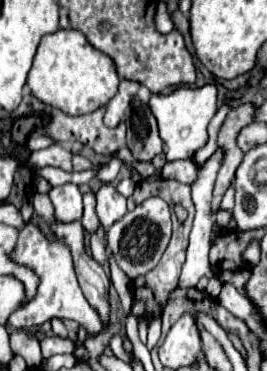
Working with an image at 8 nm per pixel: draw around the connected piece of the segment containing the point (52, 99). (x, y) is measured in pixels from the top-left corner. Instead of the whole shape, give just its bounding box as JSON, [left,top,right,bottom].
[27,28,119,116]

